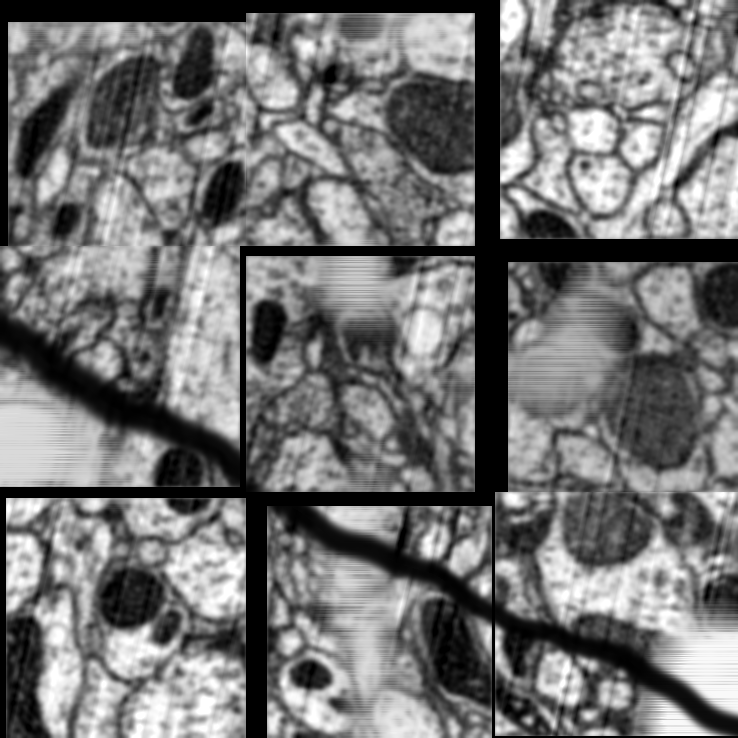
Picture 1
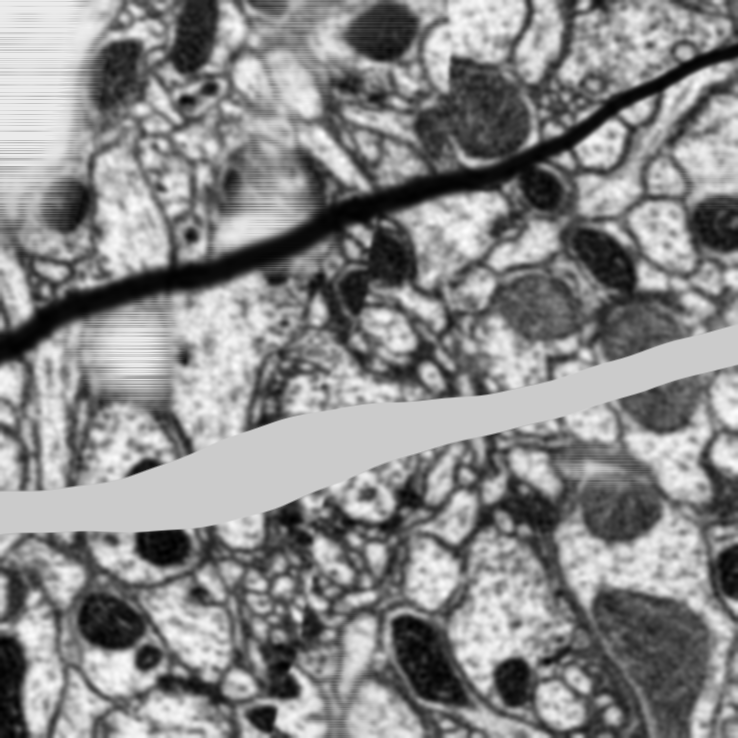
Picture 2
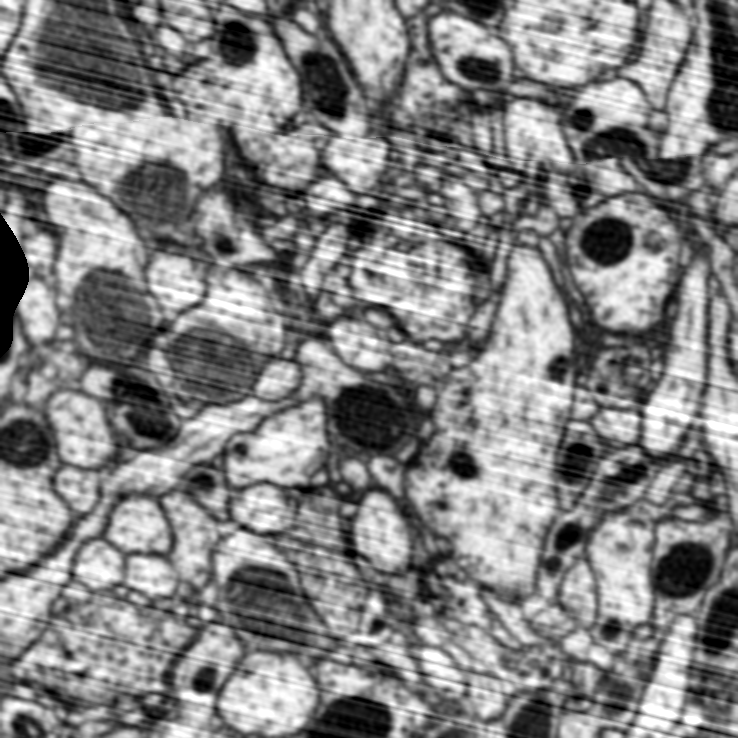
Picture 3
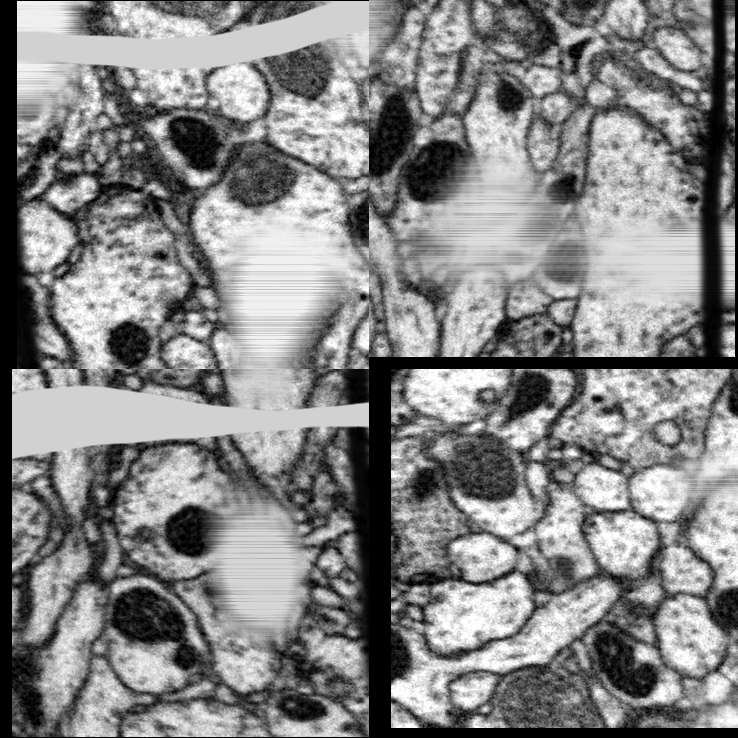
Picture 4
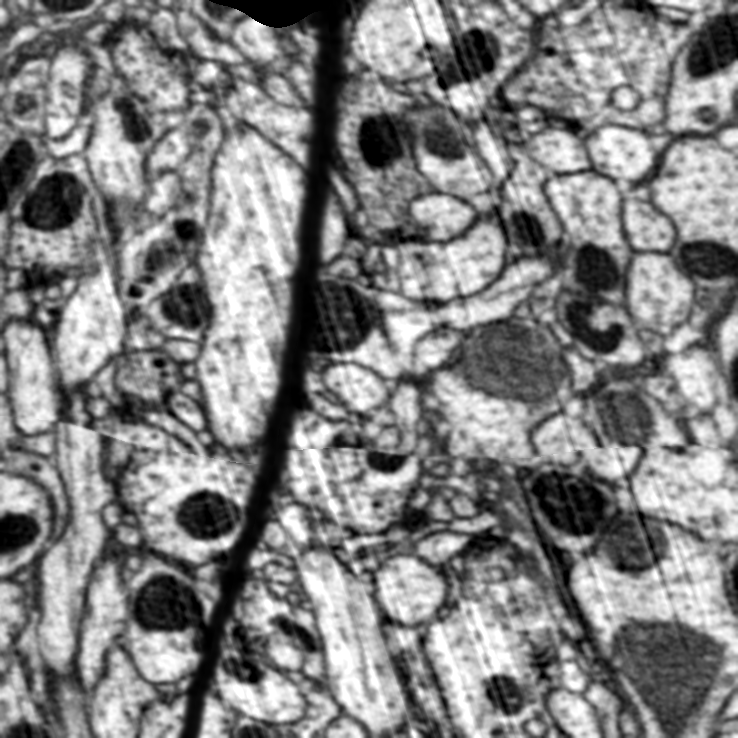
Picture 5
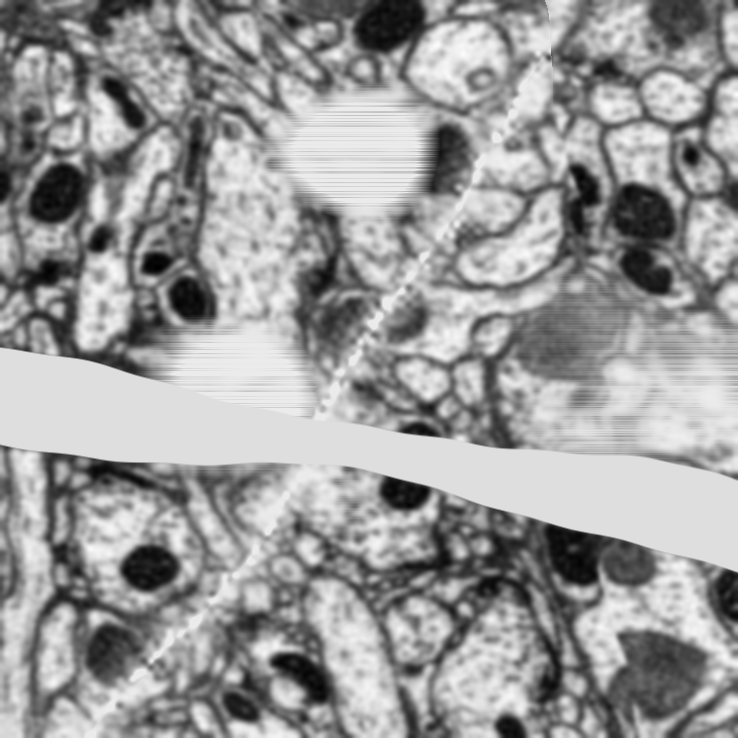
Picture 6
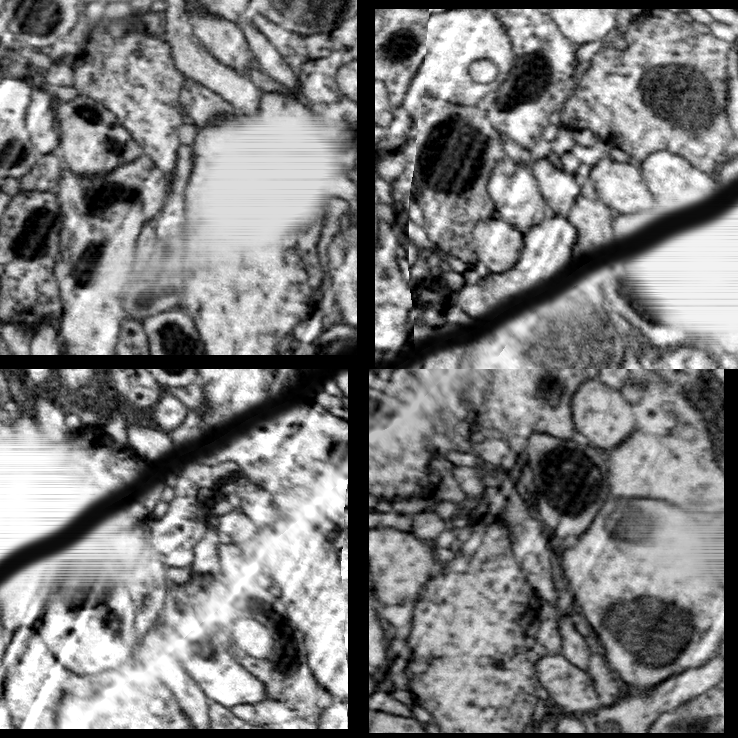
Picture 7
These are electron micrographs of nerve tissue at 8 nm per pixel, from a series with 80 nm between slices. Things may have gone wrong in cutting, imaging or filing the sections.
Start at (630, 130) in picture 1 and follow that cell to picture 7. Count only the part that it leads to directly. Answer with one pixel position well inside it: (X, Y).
(679, 188)

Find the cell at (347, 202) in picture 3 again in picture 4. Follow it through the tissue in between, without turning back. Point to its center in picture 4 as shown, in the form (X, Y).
(72, 194)

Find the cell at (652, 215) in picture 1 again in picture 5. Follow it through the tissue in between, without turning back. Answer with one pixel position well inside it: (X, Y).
(648, 229)

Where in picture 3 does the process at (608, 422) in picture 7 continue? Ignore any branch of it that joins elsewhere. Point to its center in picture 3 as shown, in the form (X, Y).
(169, 278)

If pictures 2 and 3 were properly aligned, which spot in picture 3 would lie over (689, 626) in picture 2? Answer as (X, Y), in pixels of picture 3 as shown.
(53, 76)

